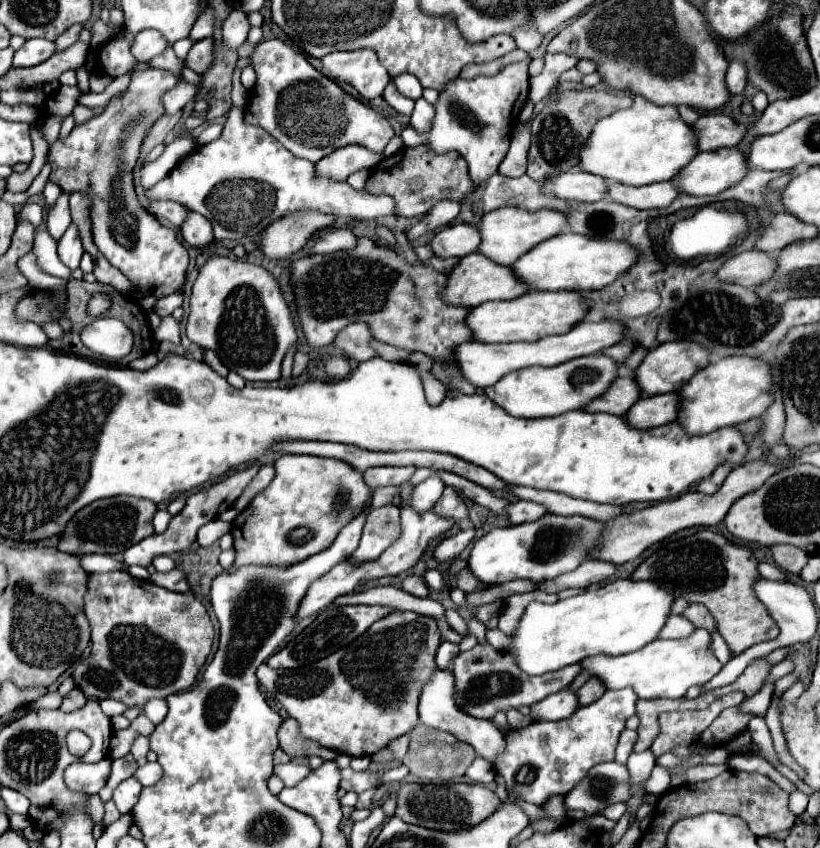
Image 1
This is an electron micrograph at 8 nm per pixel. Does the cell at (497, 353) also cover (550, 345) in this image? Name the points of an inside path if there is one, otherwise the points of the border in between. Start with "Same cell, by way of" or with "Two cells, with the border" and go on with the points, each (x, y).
Same cell, by way of (523, 355)

